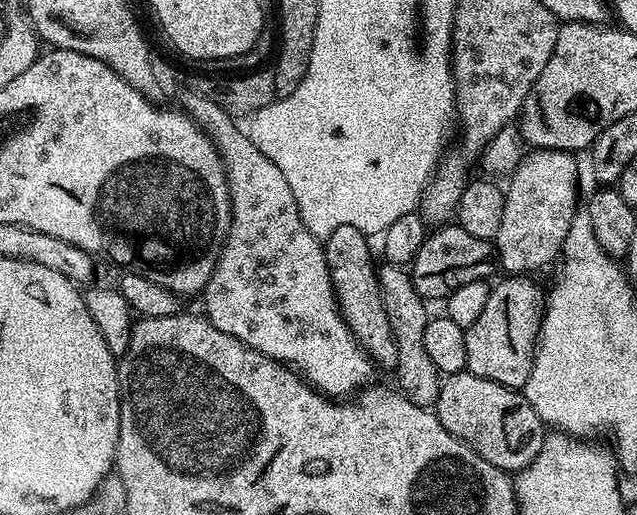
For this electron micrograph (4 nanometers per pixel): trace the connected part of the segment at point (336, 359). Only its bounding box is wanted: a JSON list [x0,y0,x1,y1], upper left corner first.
[181,91,373,399]

